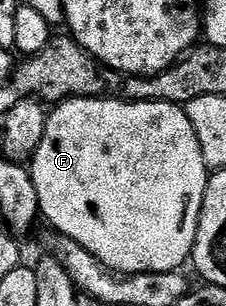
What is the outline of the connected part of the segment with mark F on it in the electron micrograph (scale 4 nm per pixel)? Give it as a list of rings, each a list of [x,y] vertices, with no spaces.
[[[67,99],[66,102],[57,104],[49,112],[46,128],[44,129],[44,137],[40,141],[40,145],[36,149],[32,160],[32,174],[34,184],[36,185],[36,193],[40,197],[40,215],[43,220],[47,219],[52,226],[58,230],[59,236],[76,241],[84,249],[88,249],[88,253],[92,253],[98,260],[110,268],[115,273],[122,275],[135,275],[136,273],[164,273],[165,271],[179,270],[183,265],[182,262],[189,260],[194,253],[194,242],[196,241],[196,233],[198,232],[198,222],[200,221],[200,209],[204,205],[204,193],[206,192],[206,181],[208,178],[208,168],[204,161],[204,153],[200,153],[200,141],[196,137],[196,129],[192,129],[192,121],[188,121],[185,110],[176,103],[128,103],[120,99]]]

